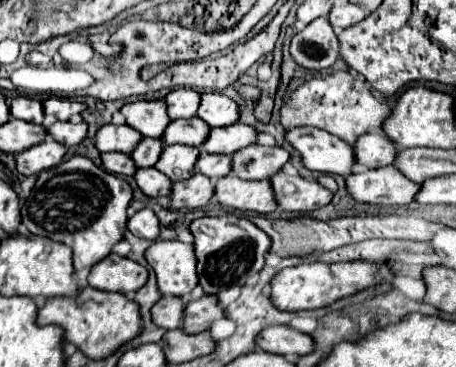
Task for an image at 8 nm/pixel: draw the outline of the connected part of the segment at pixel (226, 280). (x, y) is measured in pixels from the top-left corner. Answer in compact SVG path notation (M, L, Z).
M236 215L202 217L192 221L190 231L194 235L198 279L204 293L216 295L222 287L246 285L258 279L258 273L264 267L264 253L270 249L270 237L254 223L250 223L246 217Z

